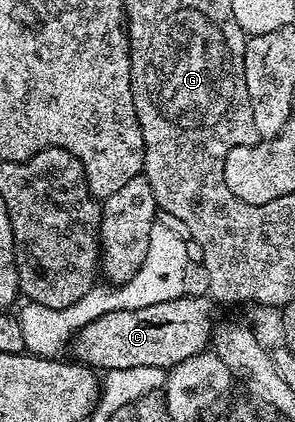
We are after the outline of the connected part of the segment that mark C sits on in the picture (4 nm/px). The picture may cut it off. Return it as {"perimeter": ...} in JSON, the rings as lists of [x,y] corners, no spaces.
{"perimeter":[[[186,293],[174,301],[162,301],[142,309],[111,311],[98,317],[75,332],[70,344],[70,351],[76,354],[75,362],[107,373],[114,369],[138,369],[138,365],[169,369],[194,357],[211,344],[214,332],[213,300],[201,295]]]}

